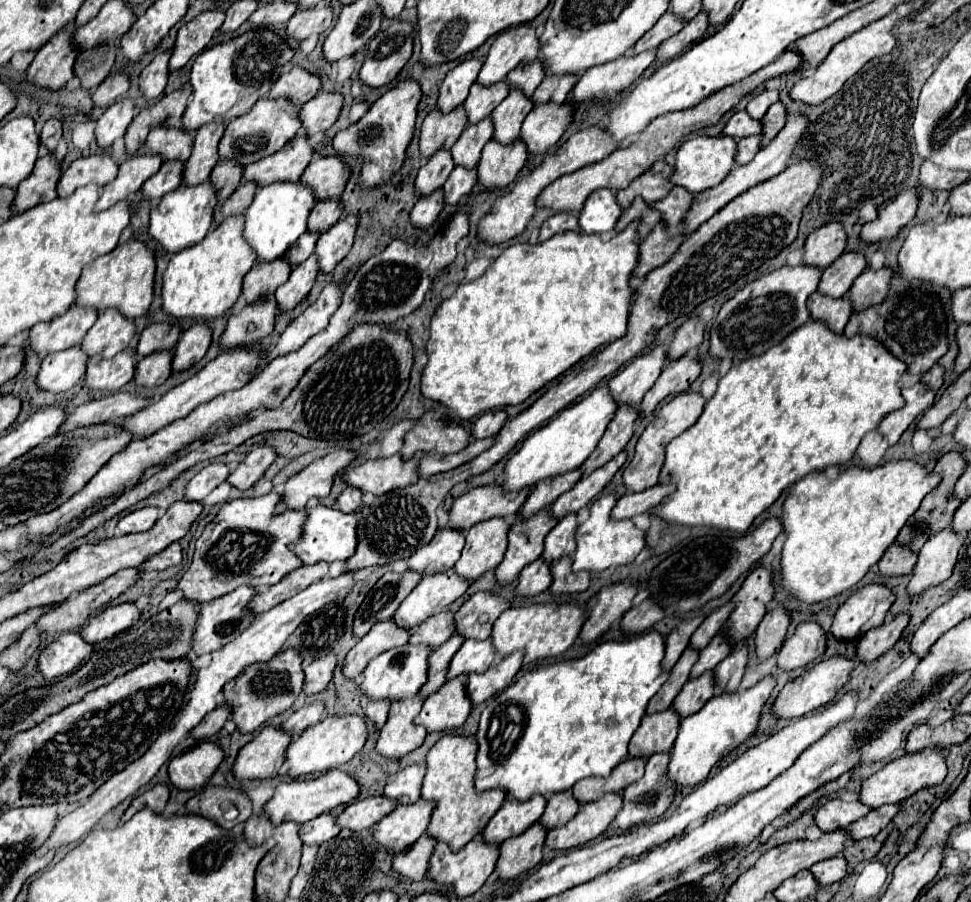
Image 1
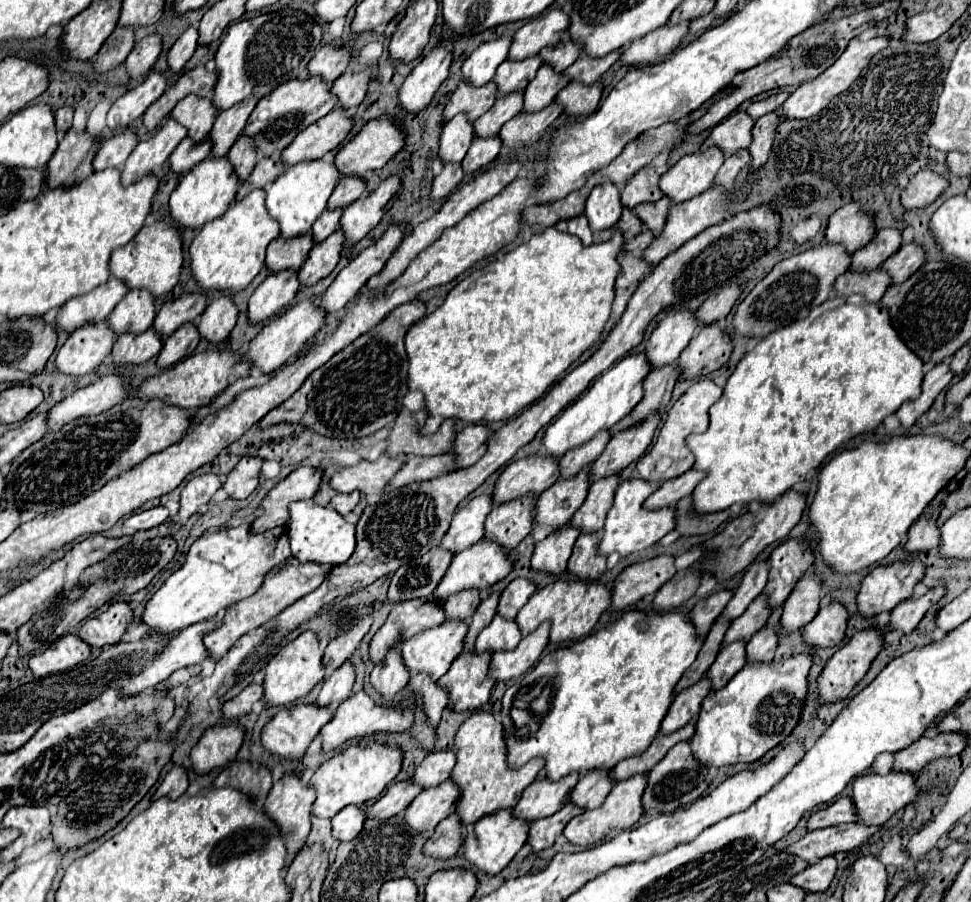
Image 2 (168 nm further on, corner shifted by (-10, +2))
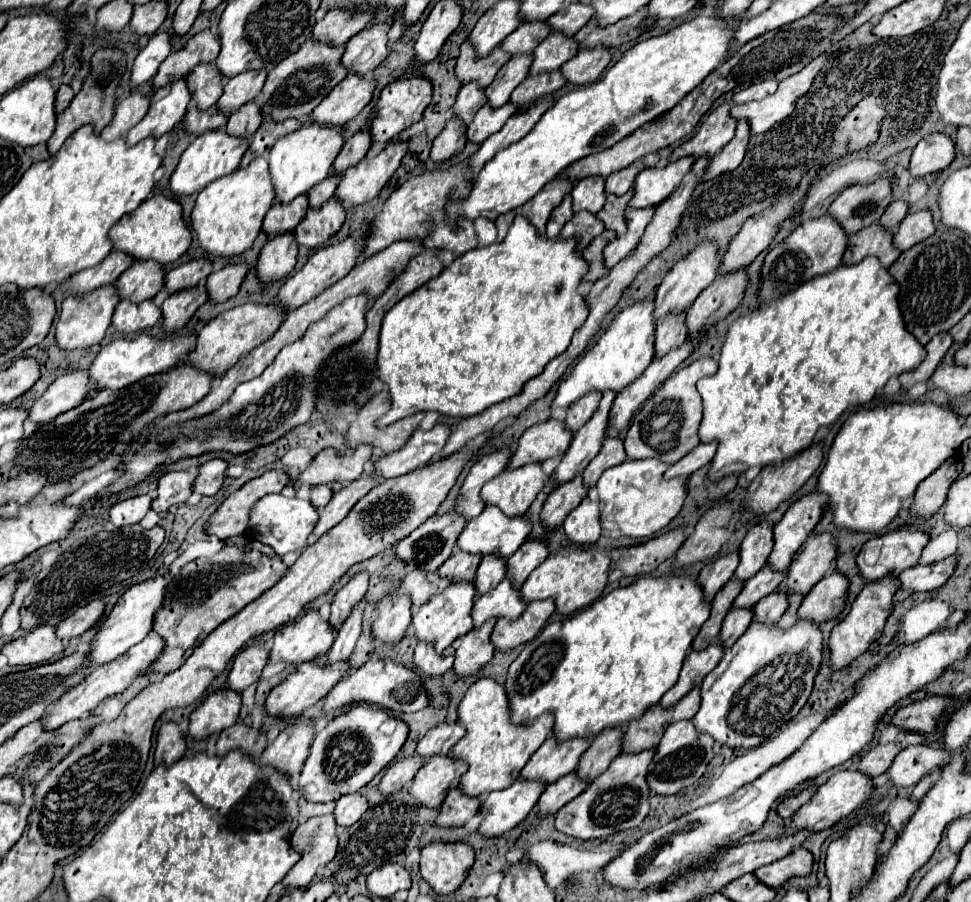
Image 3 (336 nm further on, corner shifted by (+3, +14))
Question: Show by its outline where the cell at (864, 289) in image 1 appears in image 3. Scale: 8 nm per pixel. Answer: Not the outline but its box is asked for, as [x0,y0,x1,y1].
[894,210,936,250]

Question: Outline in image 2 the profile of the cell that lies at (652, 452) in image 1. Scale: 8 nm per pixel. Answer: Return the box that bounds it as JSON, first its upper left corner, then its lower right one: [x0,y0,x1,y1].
[637,380,723,482]

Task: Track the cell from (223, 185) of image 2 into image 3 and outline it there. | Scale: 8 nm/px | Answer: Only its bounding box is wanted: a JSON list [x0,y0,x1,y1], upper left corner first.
[170,130,250,196]

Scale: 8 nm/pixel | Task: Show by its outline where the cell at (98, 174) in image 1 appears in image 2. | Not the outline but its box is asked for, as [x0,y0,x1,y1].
[93,130,137,172]

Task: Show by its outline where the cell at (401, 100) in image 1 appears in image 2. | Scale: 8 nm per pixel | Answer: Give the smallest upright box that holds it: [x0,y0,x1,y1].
[399,42,453,114]

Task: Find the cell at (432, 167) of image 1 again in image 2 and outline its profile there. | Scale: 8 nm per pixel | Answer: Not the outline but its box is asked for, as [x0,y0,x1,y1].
[437,114,473,164]

